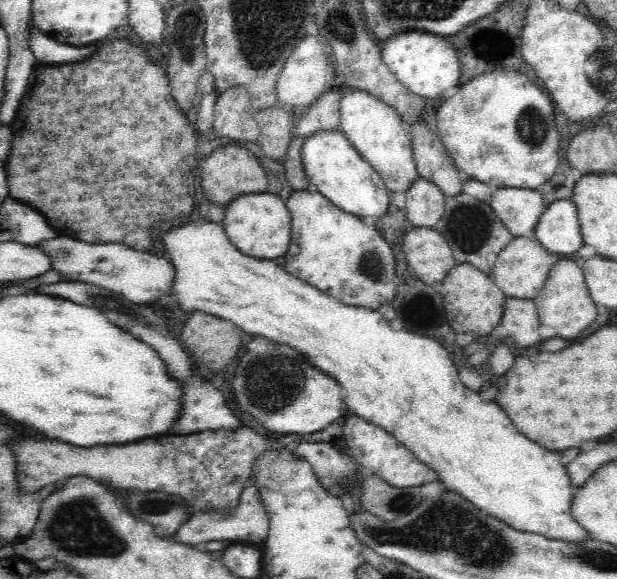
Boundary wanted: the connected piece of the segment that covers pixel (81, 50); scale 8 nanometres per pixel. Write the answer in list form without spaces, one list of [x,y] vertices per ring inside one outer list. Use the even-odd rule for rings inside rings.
[[[38,27],[29,30],[28,45],[31,48],[35,63],[45,64],[73,64],[87,58],[96,48],[100,46],[99,41],[90,46],[68,46],[48,38]]]

